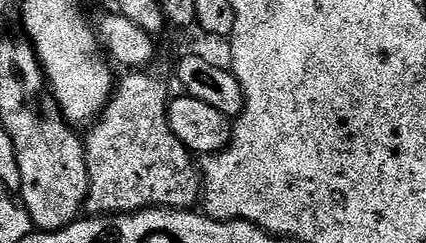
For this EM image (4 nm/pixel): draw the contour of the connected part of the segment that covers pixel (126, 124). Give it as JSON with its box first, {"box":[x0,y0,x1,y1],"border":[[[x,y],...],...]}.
{"box":[84,61,203,216],"border":[[[156,61],[148,69],[133,70],[114,85],[112,96],[105,103],[101,115],[88,129],[89,137],[84,137],[85,161],[89,175],[89,193],[85,208],[95,216],[124,216],[126,212],[141,212],[145,208],[198,207],[203,196],[203,181],[194,153],[175,138],[169,125],[169,102],[171,91],[167,82],[167,66]]]}

